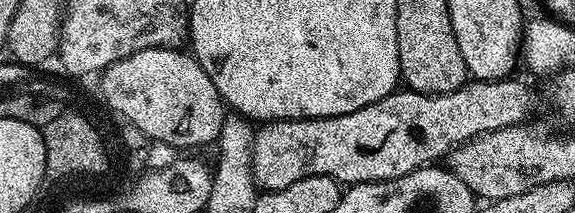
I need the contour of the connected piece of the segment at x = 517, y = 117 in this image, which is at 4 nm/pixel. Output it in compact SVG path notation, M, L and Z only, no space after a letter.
M477 80L440 96L426 96L410 90L396 90L353 114L326 116L316 120L273 120L255 133L252 150L252 176L260 189L279 191L310 176L332 176L340 185L374 184L377 180L396 180L414 168L434 165L451 149L493 130L522 125L531 112L531 88L523 80Z

